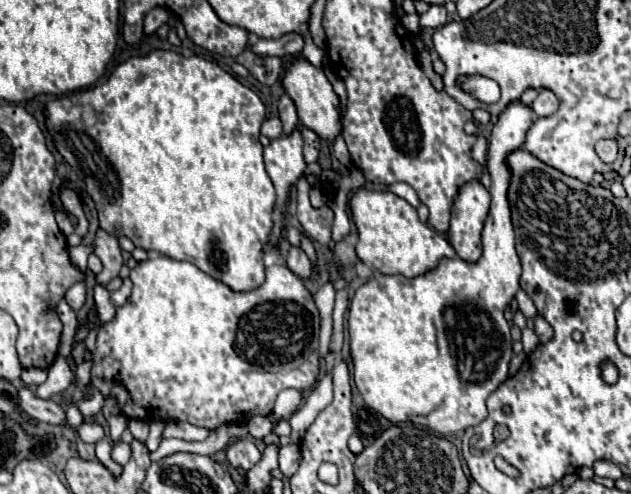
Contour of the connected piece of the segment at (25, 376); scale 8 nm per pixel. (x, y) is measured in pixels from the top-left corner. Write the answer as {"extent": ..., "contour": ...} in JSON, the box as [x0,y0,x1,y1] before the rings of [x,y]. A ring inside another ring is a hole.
{"extent":[22,368,46,386],"contour":[[[24,368],[22,370],[22,382],[28,386],[38,386],[46,380],[46,370],[42,368]]]}

